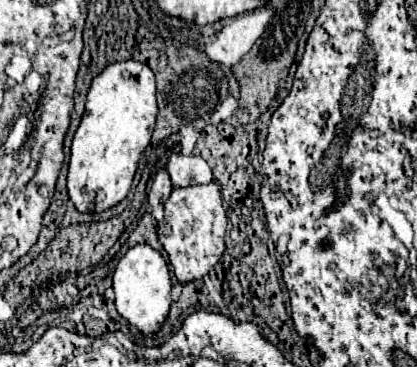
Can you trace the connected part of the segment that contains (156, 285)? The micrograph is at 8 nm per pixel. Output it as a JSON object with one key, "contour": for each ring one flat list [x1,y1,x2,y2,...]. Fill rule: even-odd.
{"contour":[[148,244,132,246,126,256,118,262,114,272,114,292,116,292,116,310,122,318,126,318,132,326,136,326,144,334,156,332,168,316,172,296,170,296,170,274,168,264,158,250]]}

